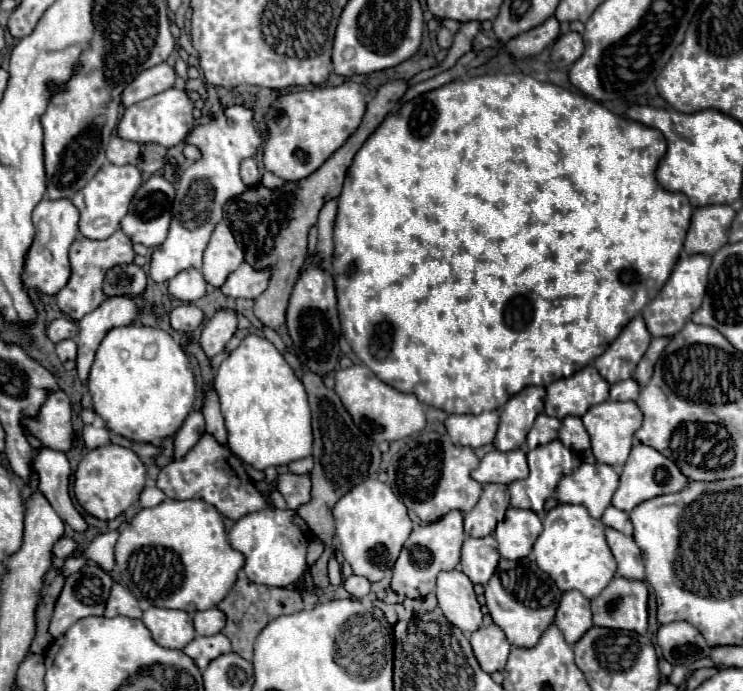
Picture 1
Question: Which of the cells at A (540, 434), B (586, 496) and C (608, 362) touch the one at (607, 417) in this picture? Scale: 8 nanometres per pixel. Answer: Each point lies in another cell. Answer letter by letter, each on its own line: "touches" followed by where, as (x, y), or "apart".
A: apart
B: touches (608, 465)
C: apart

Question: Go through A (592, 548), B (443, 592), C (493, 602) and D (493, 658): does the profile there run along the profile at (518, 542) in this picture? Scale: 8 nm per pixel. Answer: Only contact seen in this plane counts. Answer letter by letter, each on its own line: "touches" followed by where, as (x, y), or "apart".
A: touches (537, 537)
B: apart
C: touches (515, 559)
D: apart

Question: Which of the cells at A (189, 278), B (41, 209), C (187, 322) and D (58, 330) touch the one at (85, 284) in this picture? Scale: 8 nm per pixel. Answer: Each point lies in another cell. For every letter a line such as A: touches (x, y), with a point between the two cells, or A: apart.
A: apart
B: touches (69, 265)
C: apart
D: touches (70, 317)

